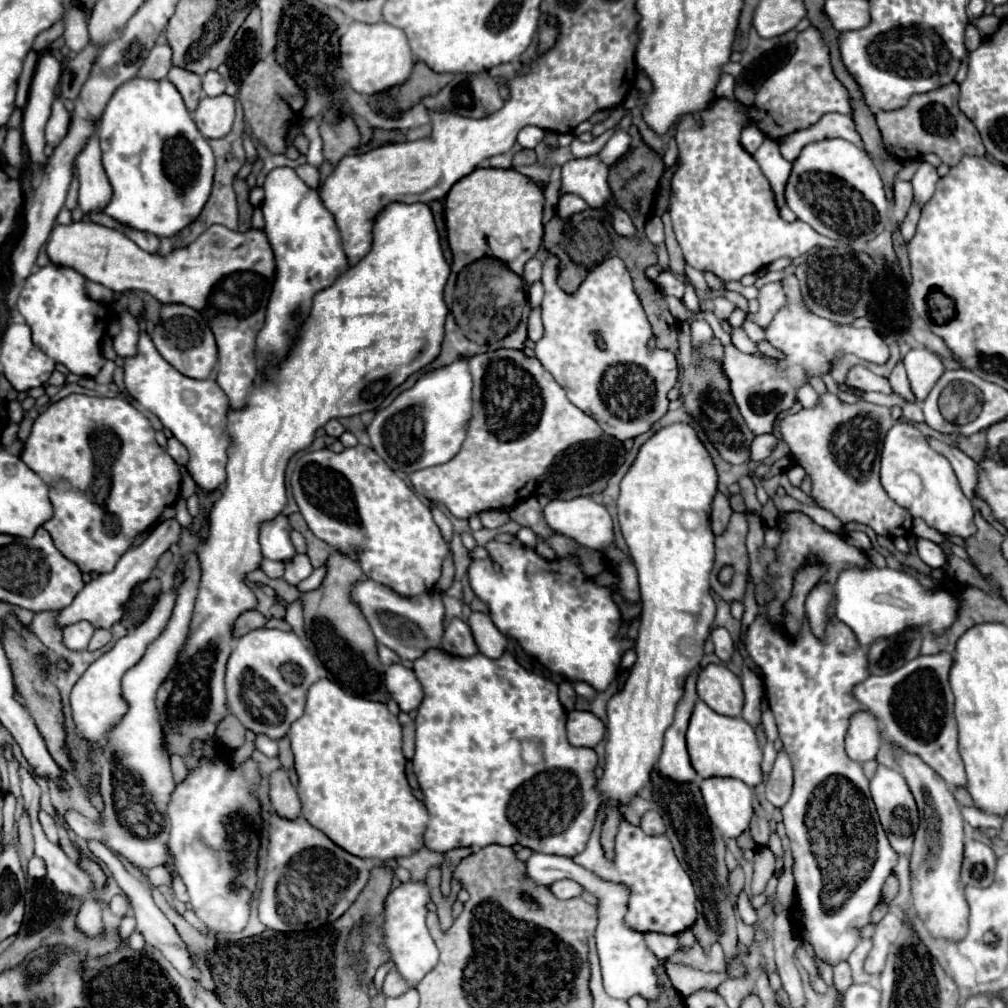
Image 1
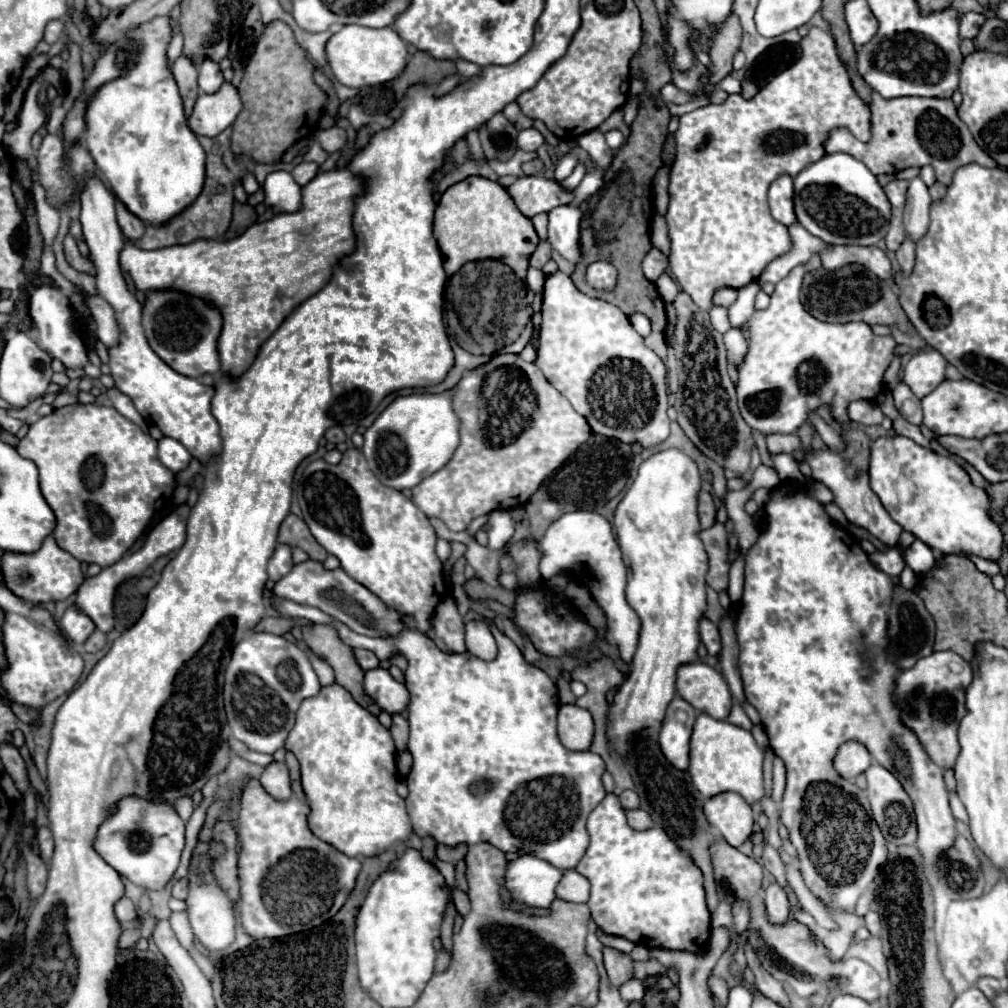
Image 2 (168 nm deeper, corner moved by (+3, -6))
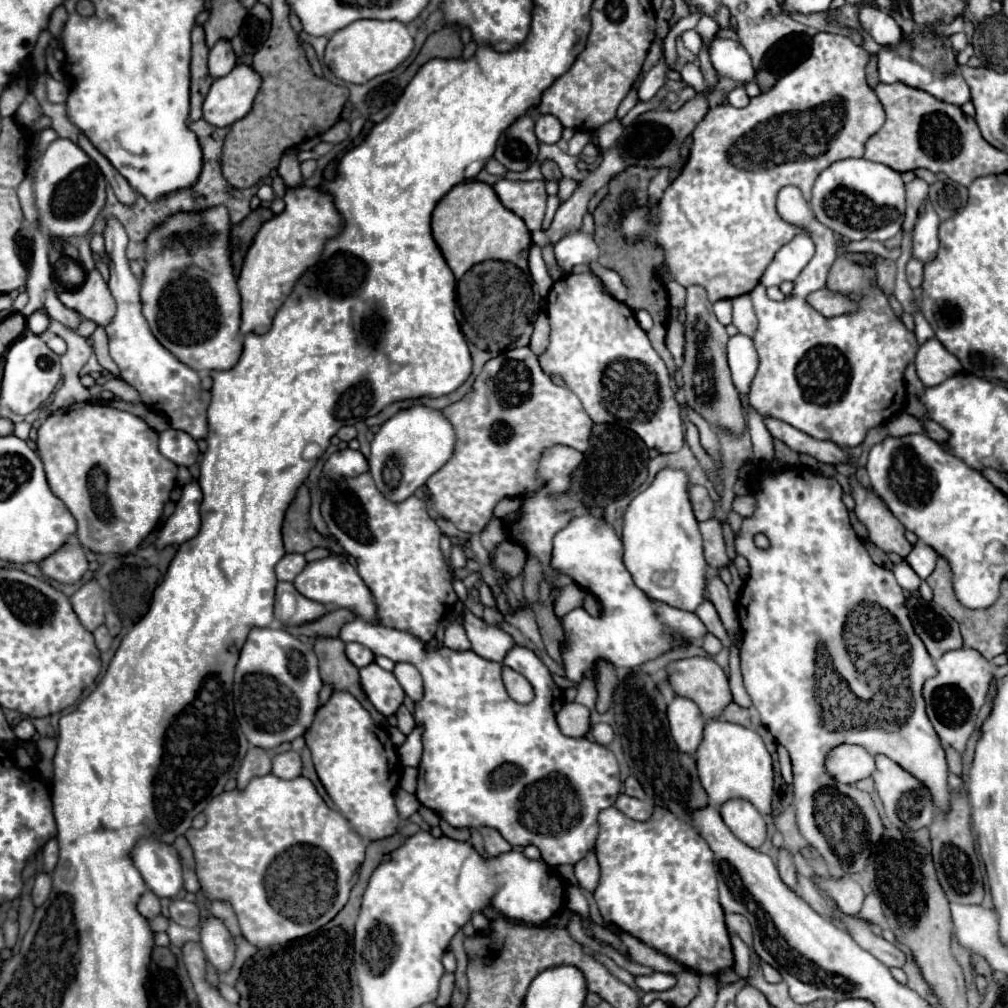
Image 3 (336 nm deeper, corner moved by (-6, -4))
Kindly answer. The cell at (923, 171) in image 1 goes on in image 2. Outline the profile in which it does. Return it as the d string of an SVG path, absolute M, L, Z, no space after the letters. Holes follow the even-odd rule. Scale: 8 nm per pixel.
M914 178L910 182L904 208L904 228L912 242L918 242L928 232L930 204L932 200L928 194L928 186L920 178Z

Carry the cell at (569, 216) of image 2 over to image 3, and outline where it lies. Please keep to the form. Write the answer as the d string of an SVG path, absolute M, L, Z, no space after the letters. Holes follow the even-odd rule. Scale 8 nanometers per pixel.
M575 230L555 244L555 258L563 270L577 264L587 264L593 270L593 266L599 266L599 246L591 234Z

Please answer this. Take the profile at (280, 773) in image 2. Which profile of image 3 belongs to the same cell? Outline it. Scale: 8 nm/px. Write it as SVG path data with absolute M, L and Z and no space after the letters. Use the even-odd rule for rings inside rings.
M297 752L277 754L273 758L273 774L283 780L293 780L301 776L301 758Z

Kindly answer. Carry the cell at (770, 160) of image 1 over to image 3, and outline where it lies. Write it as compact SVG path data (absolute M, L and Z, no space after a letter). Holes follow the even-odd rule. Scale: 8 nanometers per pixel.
M785 186L779 190L777 212L785 222L807 230L817 246L817 252L795 278L795 288L789 294L803 296L803 304L769 300L763 284L757 284L749 294L759 318L759 328L753 336L759 354L759 370L751 382L749 404L763 418L771 416L783 420L817 440L859 446L869 428L905 408L907 392L903 372L917 352L915 334L895 318L887 296L875 286L875 270L847 262L843 250L837 254L835 234L815 220L815 214L799 188ZM825 278L827 288L853 296L859 300L861 310L825 318L811 308L807 304L807 294L823 288Z

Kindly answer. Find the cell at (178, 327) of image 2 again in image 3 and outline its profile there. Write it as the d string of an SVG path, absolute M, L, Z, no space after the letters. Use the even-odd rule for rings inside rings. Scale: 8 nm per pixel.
M223 206L205 212L179 212L157 226L147 236L147 264L141 282L143 316L147 318L153 336L173 356L189 368L201 370L227 370L233 368L241 356L241 306L239 290L229 264L229 216Z

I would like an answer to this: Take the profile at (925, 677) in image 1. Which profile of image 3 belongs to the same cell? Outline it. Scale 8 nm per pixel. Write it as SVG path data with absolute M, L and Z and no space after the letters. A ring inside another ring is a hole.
M959 648L945 652L937 662L937 674L923 684L923 698L927 704L927 716L941 738L943 746L955 748L959 754L965 752L967 740L971 738L977 722L977 714L985 704L989 684L993 680L993 666L977 650Z

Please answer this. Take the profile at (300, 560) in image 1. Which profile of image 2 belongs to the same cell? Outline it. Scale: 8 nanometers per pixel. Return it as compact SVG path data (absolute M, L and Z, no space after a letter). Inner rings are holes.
M306 560L302 564L296 564L282 580L276 582L274 594L298 604L308 604L314 608L320 608L322 612L330 614L332 618L344 622L350 630L364 634L364 636L396 636L406 626L400 620L400 614L390 610L378 596L374 596L366 586L352 580L342 568L326 570L322 562Z

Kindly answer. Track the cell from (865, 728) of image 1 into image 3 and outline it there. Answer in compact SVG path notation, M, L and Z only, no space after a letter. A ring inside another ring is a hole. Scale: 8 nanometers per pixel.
M841 744L829 752L825 768L837 782L855 784L875 772L875 756L871 756L863 746Z

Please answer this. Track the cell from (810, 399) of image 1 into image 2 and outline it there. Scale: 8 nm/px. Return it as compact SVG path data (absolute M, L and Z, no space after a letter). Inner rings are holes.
M812 412L810 414L810 420L814 422L814 426L816 426L816 432L820 434L820 438L826 442L826 446L828 448L832 448L834 452L844 452L844 442L842 442L842 438L840 438L840 434L832 428L832 426L828 426L816 412Z

